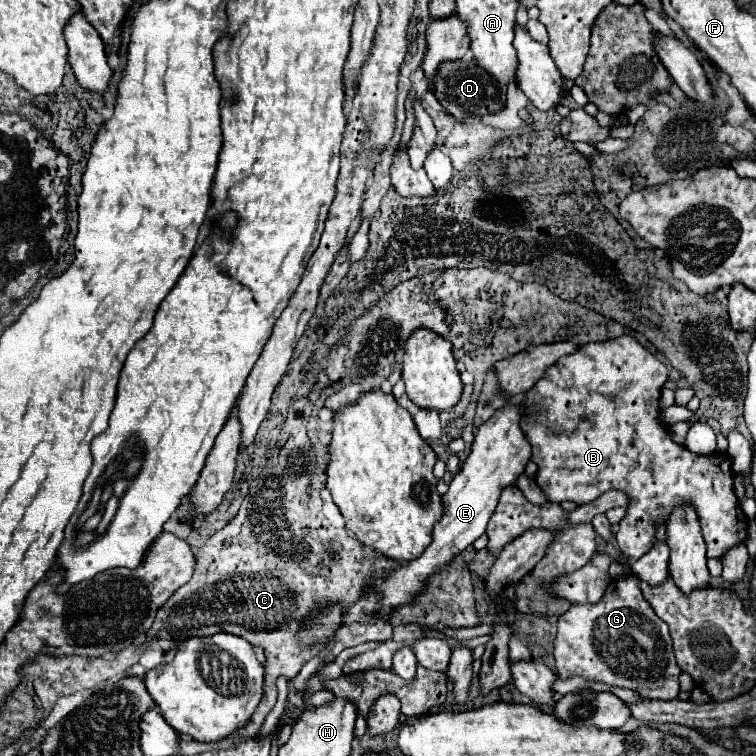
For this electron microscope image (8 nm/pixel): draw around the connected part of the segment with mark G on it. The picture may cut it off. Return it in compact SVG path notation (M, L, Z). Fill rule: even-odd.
M635 574L613 580L597 604L571 604L571 610L559 616L553 656L559 678L583 676L629 688L643 698L673 700L679 694L681 670L675 662L669 628L643 598Z

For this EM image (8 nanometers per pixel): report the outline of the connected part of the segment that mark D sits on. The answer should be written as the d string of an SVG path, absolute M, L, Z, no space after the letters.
M453 60L439 66L439 72L435 76L435 98L451 118L455 118L457 122L465 122L469 116L485 116L503 110L497 86L499 84L495 82L495 78L489 72L483 72L483 68L475 64L475 60Z

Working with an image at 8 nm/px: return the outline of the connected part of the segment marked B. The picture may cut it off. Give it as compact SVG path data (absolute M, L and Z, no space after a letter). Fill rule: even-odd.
M633 336L579 346L577 352L563 356L557 364L549 366L543 378L525 394L521 404L521 430L531 444L531 460L537 464L535 480L547 500L557 504L569 500L565 496L601 496L611 488L625 492L631 502L627 506L627 516L621 520L617 538L621 552L633 560L641 558L653 546L657 524L665 522L675 506L691 500L699 514L699 522L705 524L709 558L719 558L747 536L747 522L733 490L731 460L727 454L693 454L671 440L667 426L657 420L659 396L667 378L667 366Z

